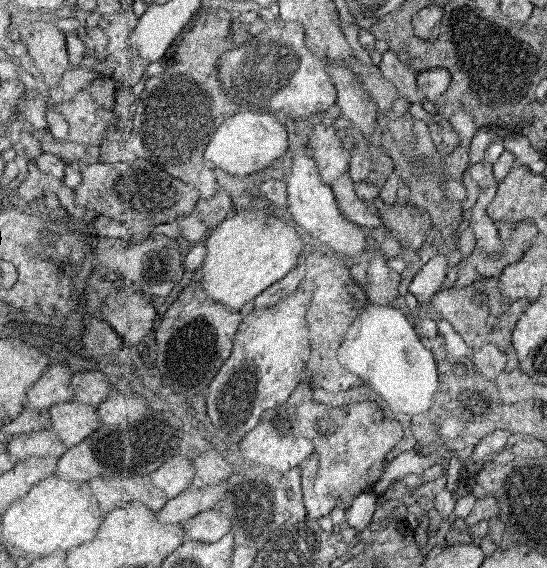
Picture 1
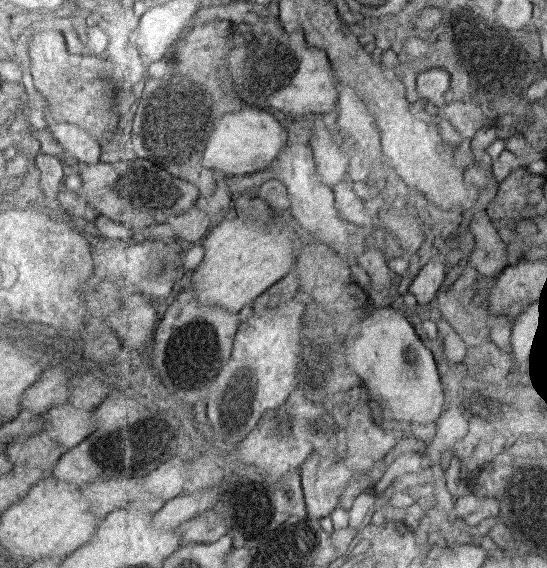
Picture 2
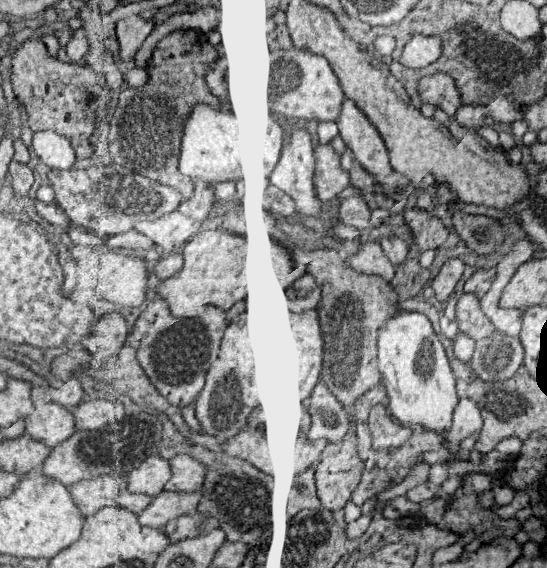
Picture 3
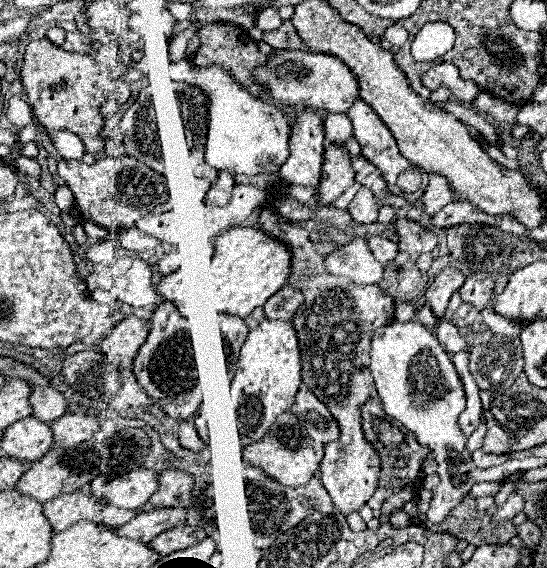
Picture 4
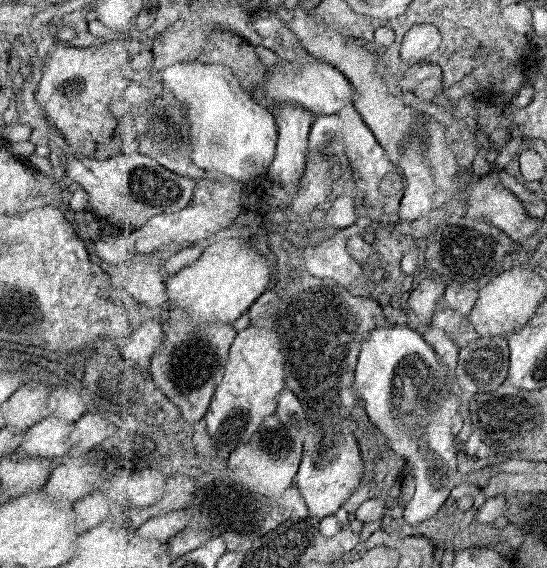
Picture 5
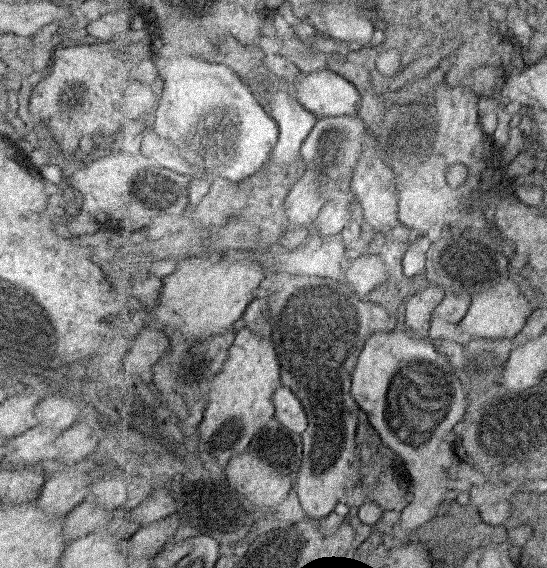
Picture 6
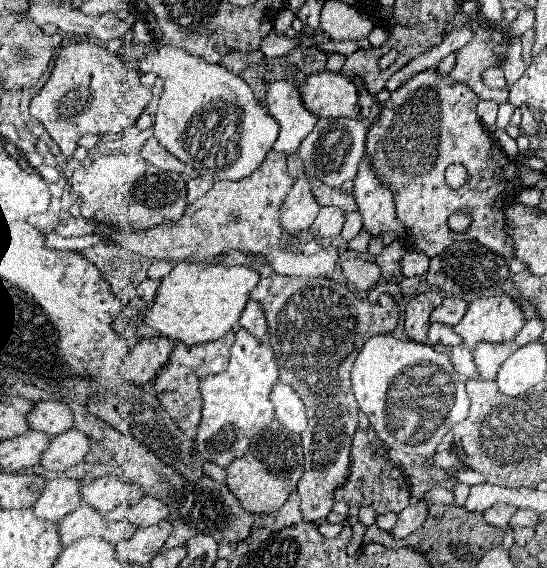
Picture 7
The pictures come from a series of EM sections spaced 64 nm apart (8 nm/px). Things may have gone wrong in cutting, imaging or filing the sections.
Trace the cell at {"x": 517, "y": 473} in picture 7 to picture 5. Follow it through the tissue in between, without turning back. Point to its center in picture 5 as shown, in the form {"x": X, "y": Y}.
{"x": 509, "y": 423}

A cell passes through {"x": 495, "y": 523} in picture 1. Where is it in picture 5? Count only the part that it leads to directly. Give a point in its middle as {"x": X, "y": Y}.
{"x": 513, "y": 537}

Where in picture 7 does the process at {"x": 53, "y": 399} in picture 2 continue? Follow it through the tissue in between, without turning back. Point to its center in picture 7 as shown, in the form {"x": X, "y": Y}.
{"x": 9, "y": 421}

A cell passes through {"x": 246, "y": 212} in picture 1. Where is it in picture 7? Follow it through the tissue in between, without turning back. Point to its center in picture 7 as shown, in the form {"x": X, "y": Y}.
{"x": 201, "y": 303}

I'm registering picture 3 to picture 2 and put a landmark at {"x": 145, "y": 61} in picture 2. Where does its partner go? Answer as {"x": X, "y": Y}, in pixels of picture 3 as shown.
{"x": 120, "y": 68}

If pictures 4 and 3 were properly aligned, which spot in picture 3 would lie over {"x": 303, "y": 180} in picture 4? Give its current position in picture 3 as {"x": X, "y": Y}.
{"x": 290, "y": 188}

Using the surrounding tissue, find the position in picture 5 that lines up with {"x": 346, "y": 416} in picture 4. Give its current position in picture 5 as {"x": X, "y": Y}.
{"x": 329, "y": 419}

